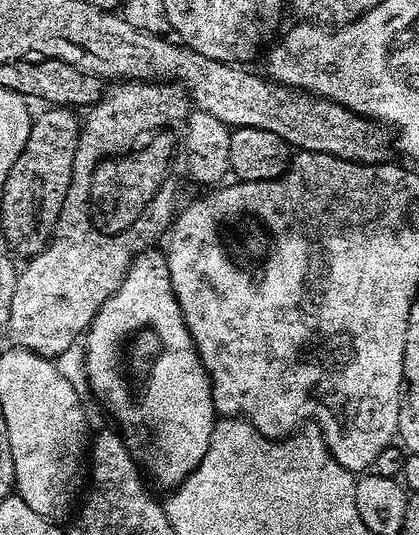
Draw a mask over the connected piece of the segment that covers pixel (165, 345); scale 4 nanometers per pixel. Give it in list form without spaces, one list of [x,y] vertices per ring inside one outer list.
[[[151,248],[140,254],[127,269],[123,283],[101,304],[82,343],[83,370],[92,392],[125,429],[144,430],[151,437],[151,446],[155,449],[151,454],[151,474],[157,485],[174,488],[201,464],[215,430],[217,415],[211,381],[171,290],[169,268],[165,262],[156,262],[157,253],[158,249]]]

